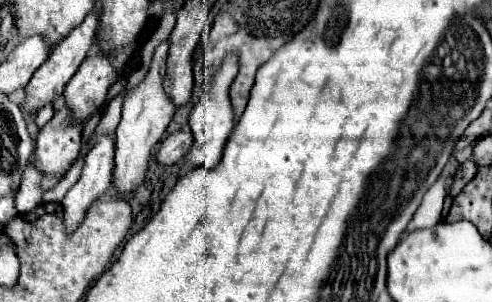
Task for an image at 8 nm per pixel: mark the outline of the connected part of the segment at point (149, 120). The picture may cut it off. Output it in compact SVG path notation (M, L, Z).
M163 41L153 53L147 75L143 77L141 83L137 83L127 91L123 101L123 115L115 133L115 171L113 171L113 181L121 195L131 193L143 181L151 149L159 143L175 113L175 105L171 103L171 99L163 89L167 51L169 51L169 41Z

